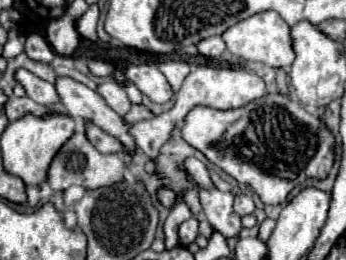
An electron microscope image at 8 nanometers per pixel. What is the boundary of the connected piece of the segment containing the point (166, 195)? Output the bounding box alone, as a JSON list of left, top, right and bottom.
[158,186,176,208]

